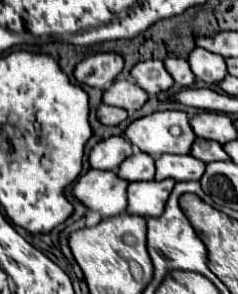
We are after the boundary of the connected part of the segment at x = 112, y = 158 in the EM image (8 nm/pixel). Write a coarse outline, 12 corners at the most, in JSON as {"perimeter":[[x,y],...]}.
{"perimeter":[[107,137],[89,153],[91,169],[117,171],[131,155],[123,137]]}

